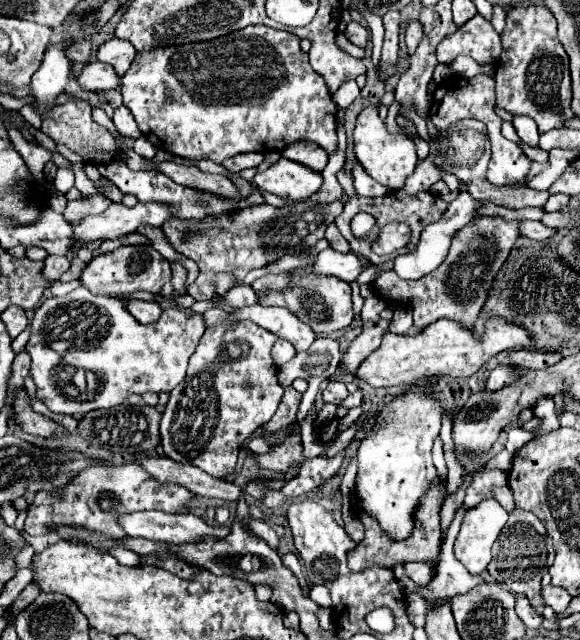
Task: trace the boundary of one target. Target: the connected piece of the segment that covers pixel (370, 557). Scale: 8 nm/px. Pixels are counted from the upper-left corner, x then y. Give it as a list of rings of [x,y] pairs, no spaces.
[[[436,477],[436,481],[432,481],[424,501],[420,501],[420,505],[416,507],[416,529],[412,529],[412,537],[406,537],[404,541],[392,541],[390,537],[384,537],[384,529],[380,529],[380,525],[376,525],[376,521],[372,521],[372,517],[368,517],[362,509],[360,509],[360,501],[356,501],[356,497],[352,499],[354,507],[356,507],[356,515],[360,517],[360,521],[364,523],[364,539],[358,543],[358,547],[354,551],[350,551],[348,555],[348,567],[352,571],[362,571],[370,565],[384,565],[384,567],[394,567],[396,563],[410,563],[410,561],[438,561],[440,555],[440,545],[442,545],[442,527],[440,527],[440,509],[442,509],[442,501],[446,499],[446,491],[442,491],[442,481],[440,477]]]

